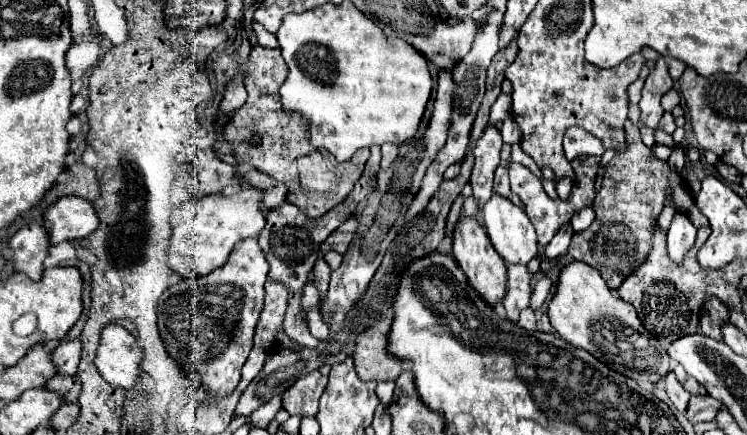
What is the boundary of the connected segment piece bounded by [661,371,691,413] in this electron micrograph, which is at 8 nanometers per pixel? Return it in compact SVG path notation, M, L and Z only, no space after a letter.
M669 371L663 379L661 379L661 383L665 385L665 391L667 391L667 395L669 395L669 399L673 401L673 405L683 413L685 411L685 403L689 401L689 393L679 385L679 381L675 379L675 373L673 371Z

